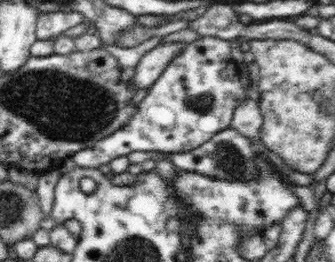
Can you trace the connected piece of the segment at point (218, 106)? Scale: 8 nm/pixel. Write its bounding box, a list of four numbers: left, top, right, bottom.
[72,36,246,168]

